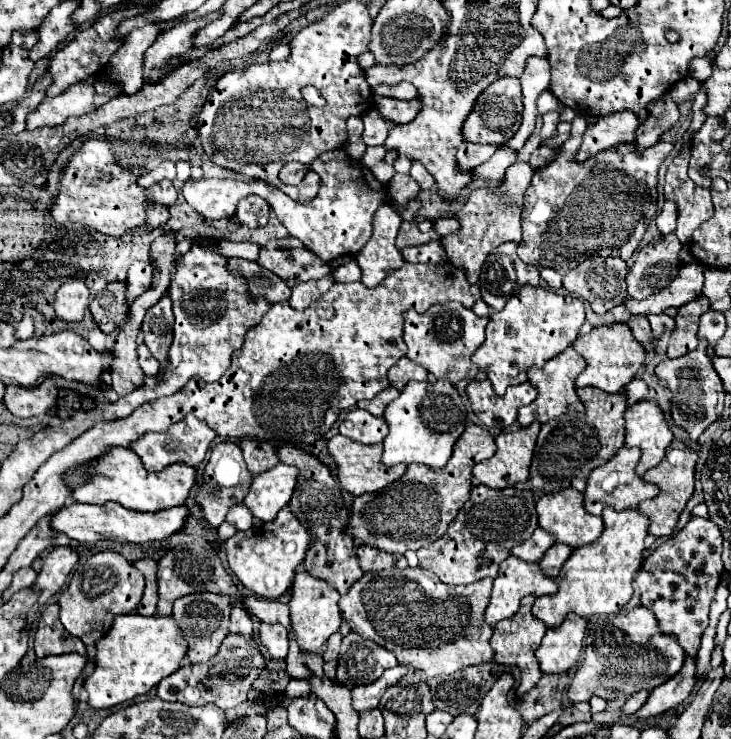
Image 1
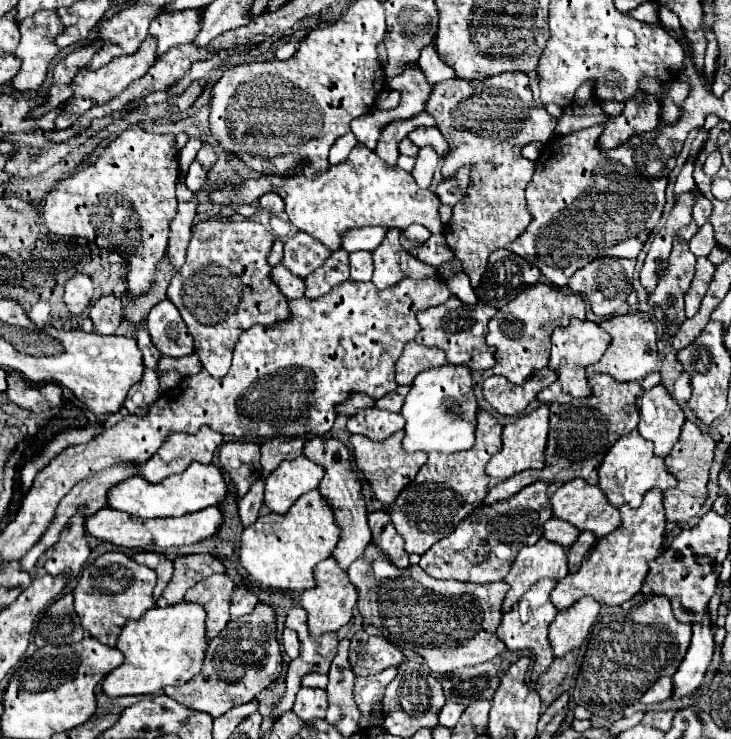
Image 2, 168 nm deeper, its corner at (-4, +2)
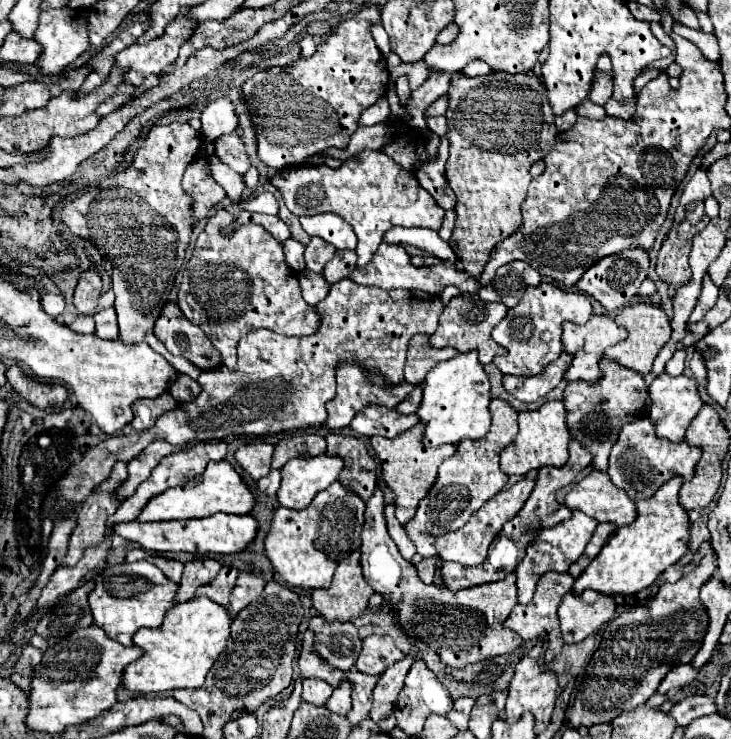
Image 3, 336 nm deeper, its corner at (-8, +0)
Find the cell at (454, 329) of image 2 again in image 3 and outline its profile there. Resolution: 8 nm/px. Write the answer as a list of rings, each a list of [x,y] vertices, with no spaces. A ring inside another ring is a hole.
[[[461,294],[451,298],[451,302],[445,306],[441,318],[439,318],[439,328],[431,336],[431,344],[435,348],[445,348],[453,346],[457,352],[469,352],[477,350],[479,352],[479,362],[489,364],[497,354],[507,354],[507,348],[499,346],[491,338],[491,330],[495,324],[499,324],[507,314],[507,306],[501,302],[483,302],[477,294]]]

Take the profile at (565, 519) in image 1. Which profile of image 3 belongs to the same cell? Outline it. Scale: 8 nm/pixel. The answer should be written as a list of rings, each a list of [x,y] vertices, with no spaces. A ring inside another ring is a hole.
[[[593,470],[565,496],[565,506],[579,510],[597,522],[613,522],[615,526],[627,526],[635,520],[637,510],[631,504],[627,492],[617,490],[607,472]]]

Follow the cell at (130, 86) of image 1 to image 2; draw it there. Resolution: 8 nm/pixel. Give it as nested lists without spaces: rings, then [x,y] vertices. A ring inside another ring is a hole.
[[[183,10],[173,14],[161,14],[151,22],[149,36],[157,40],[157,58],[173,46],[189,44],[199,32],[201,10]]]

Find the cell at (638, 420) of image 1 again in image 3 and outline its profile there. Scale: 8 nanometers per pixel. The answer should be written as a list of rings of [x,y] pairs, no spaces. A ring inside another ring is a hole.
[[[661,374],[653,380],[653,384],[649,386],[649,396],[651,396],[651,420],[655,422],[657,428],[657,436],[673,440],[673,442],[681,442],[685,438],[685,430],[691,424],[691,420],[697,416],[697,412],[701,410],[703,402],[699,398],[699,390],[697,390],[697,382],[693,376],[669,376],[669,374]]]

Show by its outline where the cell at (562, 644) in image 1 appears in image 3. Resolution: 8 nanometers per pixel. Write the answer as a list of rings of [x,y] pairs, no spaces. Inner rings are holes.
[[[569,590],[559,604],[563,640],[569,644],[585,640],[587,636],[597,632],[601,624],[613,618],[615,608],[617,604],[611,594],[599,594],[597,590],[573,594],[573,590]]]

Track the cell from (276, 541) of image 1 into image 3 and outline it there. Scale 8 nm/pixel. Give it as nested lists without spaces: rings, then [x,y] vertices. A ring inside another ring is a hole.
[[[333,482],[321,490],[313,502],[303,510],[277,508],[271,532],[265,540],[265,554],[289,586],[303,588],[327,588],[331,586],[337,564],[361,546],[361,528],[365,502],[353,490],[347,490],[341,482]]]

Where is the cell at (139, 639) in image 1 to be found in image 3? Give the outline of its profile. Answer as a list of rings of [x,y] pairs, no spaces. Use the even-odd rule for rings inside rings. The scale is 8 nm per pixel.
[[[193,598],[185,604],[175,604],[161,628],[141,628],[133,636],[133,644],[145,650],[145,654],[131,662],[123,674],[123,686],[127,690],[137,690],[143,694],[149,692],[165,692],[175,688],[163,686],[185,686],[185,688],[201,688],[207,672],[225,650],[227,638],[231,638],[231,616],[225,606],[219,606],[211,598]]]

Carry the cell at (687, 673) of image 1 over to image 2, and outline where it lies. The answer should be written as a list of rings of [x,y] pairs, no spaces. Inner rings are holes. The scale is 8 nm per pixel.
[[[709,616],[701,624],[693,624],[693,636],[691,646],[687,650],[687,656],[683,658],[679,670],[673,674],[673,694],[671,698],[685,698],[693,694],[707,672],[707,666],[713,658],[713,630]]]

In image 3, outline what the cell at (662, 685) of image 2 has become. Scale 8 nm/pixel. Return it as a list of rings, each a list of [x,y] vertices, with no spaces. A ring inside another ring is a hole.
[[[691,664],[675,666],[675,670],[671,670],[671,674],[667,674],[667,678],[663,678],[657,692],[659,694],[669,694],[669,692],[675,692],[675,690],[681,690],[681,688],[689,686],[695,676],[697,676],[697,670]]]

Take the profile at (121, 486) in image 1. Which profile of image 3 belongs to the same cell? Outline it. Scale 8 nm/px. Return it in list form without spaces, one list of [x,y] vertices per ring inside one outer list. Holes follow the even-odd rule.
[[[209,462],[205,472],[179,488],[165,490],[163,494],[149,500],[149,504],[139,514],[139,522],[159,522],[159,520],[189,520],[189,518],[207,518],[217,512],[223,514],[251,514],[255,508],[255,496],[249,486],[243,482],[239,472],[227,462]]]

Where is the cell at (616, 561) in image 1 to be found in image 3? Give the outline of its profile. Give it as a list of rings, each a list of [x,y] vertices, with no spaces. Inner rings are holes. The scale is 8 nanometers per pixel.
[[[671,478],[651,498],[637,502],[637,518],[631,526],[617,528],[617,532],[605,542],[599,556],[587,566],[587,570],[575,580],[573,592],[581,594],[593,588],[603,594],[637,594],[651,586],[667,566],[675,564],[689,546],[689,514],[679,504],[679,488],[683,478]]]

